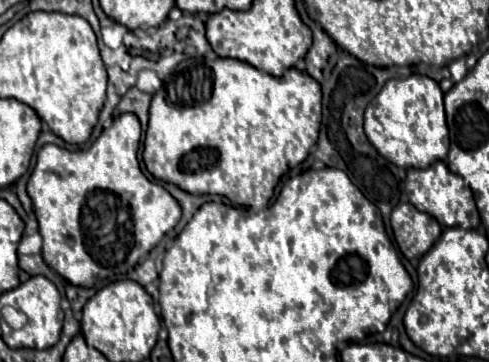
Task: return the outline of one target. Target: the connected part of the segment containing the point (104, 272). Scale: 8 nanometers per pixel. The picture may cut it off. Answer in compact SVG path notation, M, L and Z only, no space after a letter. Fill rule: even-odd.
M125 112L117 116L111 128L103 130L87 150L67 150L57 144L45 144L37 154L33 174L27 182L27 194L33 202L43 238L43 258L69 284L89 288L99 280L123 278L119 274L127 274L181 218L181 204L161 184L151 182L141 172L137 160L139 138L139 118L133 112ZM83 212L93 212L93 226L89 218L83 218Z

